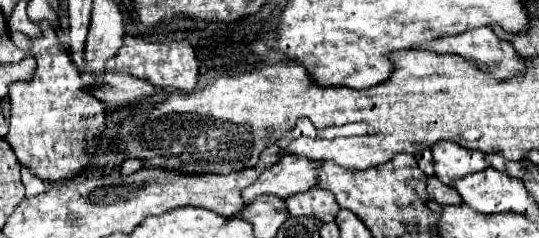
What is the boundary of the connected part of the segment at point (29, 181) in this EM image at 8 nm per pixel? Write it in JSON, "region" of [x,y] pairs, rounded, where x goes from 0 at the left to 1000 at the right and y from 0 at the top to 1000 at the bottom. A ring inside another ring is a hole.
{"region":[[[41,697],[41,765],[48,782],[48,832],[71,824],[74,807],[85,798],[85,765],[78,765],[71,739],[63,739],[59,723],[52,723],[45,697]]]}

